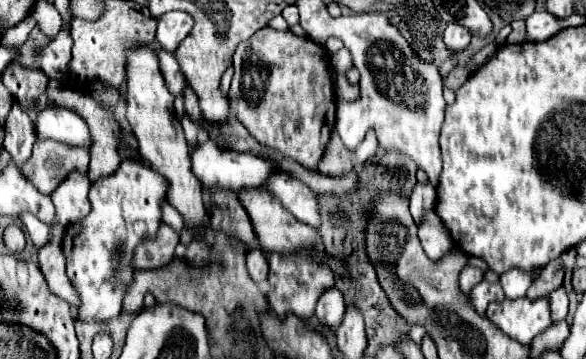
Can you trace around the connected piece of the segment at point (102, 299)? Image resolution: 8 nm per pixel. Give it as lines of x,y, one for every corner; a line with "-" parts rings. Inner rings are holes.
124,159
114,175
92,183
92,189
90,189
92,211
84,221
74,223
66,229
64,243
62,243
62,249
66,255
66,273
72,281
72,285
76,287
76,291
80,293
82,305
78,309
78,317
82,321
104,323
104,321
120,315
126,285
132,283
132,277
134,277
134,269
130,265
134,247
138,243
142,243
144,239
152,239
156,235
156,231
162,223
160,203
166,197
166,189
168,189
168,183
160,175
156,175
150,167
146,167
146,163
138,163
138,161
130,161
130,159

